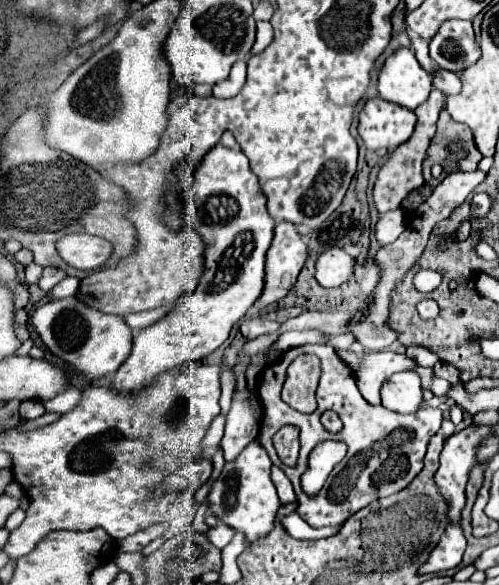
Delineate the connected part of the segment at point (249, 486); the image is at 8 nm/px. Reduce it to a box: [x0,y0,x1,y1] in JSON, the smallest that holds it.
[208,440,280,542]

